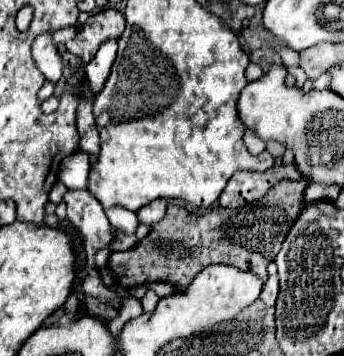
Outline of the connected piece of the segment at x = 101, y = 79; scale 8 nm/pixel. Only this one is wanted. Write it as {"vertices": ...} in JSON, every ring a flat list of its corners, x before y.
{"vertices":[[106,41,106,45,100,47,94,59,86,65,86,81,90,85,92,95,98,95,100,89,104,87,114,59,116,59,116,41]]}

